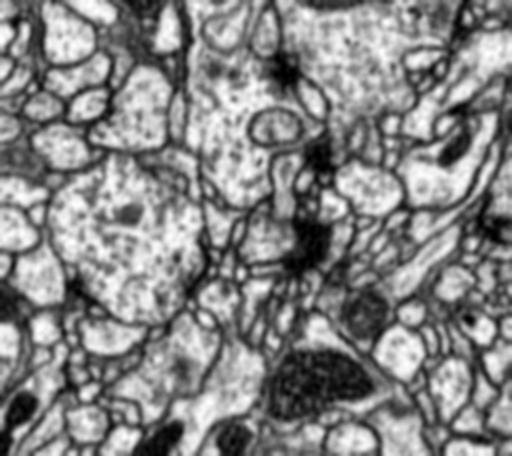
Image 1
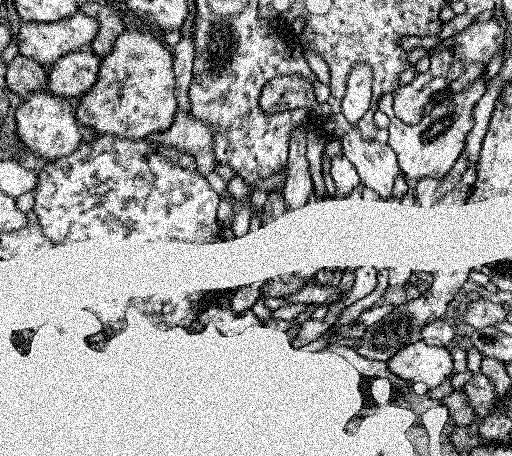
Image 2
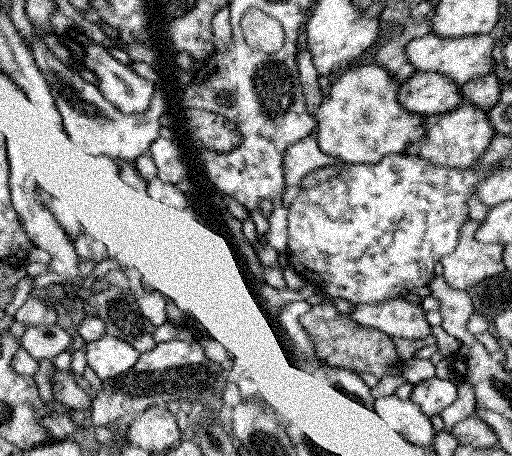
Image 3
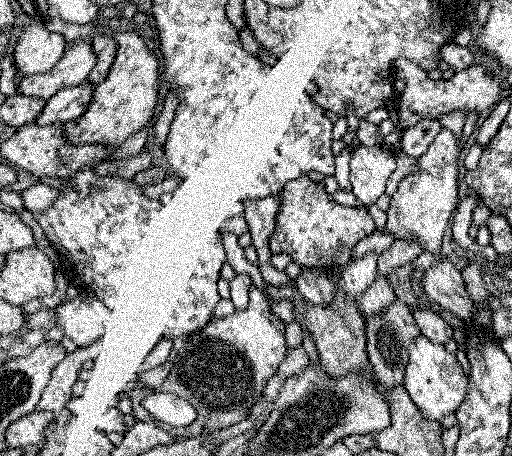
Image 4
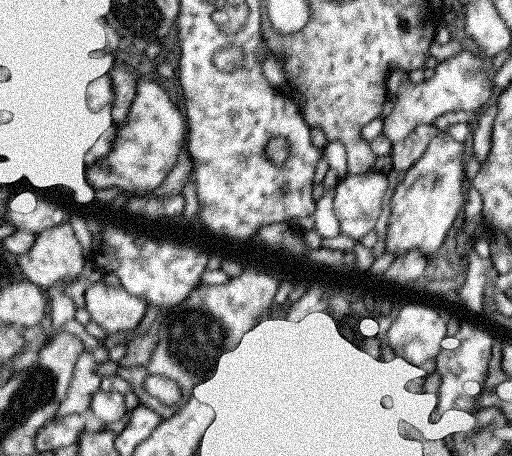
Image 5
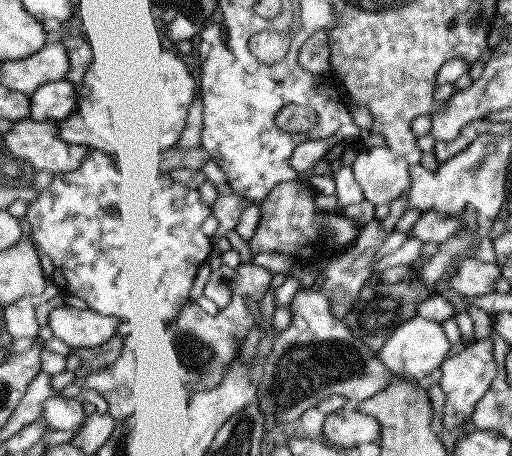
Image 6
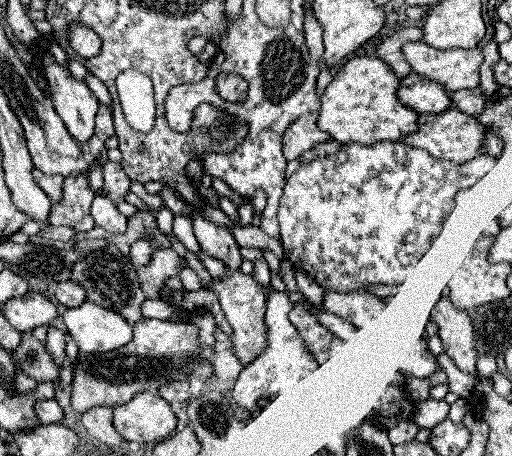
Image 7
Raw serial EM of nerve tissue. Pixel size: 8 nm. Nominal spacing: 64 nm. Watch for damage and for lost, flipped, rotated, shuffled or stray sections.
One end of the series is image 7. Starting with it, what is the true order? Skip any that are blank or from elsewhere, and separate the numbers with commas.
7, 3, 2, 1, 6, 5, 4

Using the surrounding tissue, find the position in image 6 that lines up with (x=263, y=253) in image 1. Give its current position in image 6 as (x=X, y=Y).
(x=270, y=242)

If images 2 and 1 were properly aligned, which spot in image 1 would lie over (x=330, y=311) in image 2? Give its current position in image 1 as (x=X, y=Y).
(x=306, y=274)

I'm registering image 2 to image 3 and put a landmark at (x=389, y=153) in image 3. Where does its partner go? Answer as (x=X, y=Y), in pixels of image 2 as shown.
(x=107, y=132)

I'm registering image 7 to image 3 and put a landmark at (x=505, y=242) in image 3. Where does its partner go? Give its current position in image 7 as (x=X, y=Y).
(x=511, y=263)

